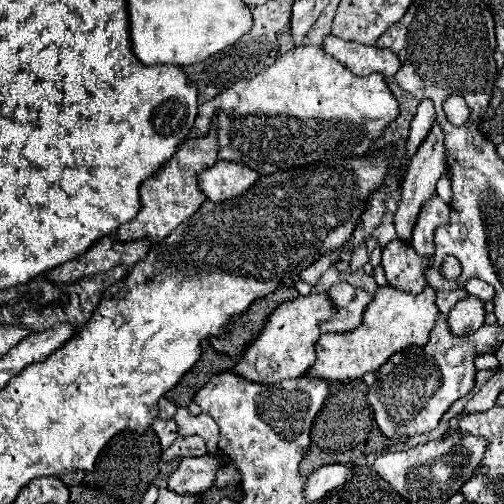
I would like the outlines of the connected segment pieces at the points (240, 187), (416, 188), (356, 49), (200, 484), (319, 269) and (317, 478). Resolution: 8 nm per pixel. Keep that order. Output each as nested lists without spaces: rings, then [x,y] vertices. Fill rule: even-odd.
[[[218,160],[214,166],[200,174],[198,184],[212,202],[224,202],[246,192],[258,180],[258,176],[258,172],[242,162]]]
[[[434,124],[432,130],[430,130],[430,134],[426,136],[426,140],[422,142],[422,146],[418,148],[418,152],[410,160],[406,178],[402,182],[402,196],[400,196],[400,202],[398,202],[396,216],[394,216],[394,228],[396,228],[396,234],[398,234],[398,238],[402,242],[410,244],[412,228],[416,224],[418,212],[422,208],[422,202],[426,202],[426,198],[430,198],[430,196],[436,194],[436,182],[444,174],[444,170],[446,170],[446,150],[442,146],[442,128],[438,124]]]
[[[332,34],[324,38],[324,50],[348,66],[356,76],[382,72],[386,78],[394,78],[400,68],[400,58],[394,52],[386,48],[344,42]]]
[[[206,454],[200,458],[184,458],[176,472],[168,478],[166,488],[176,494],[202,494],[214,484],[216,468],[216,456]]]
[[[322,254],[314,264],[310,264],[308,268],[304,268],[302,272],[300,272],[300,278],[302,280],[306,280],[308,284],[316,284],[318,282],[318,278],[326,272],[326,268],[332,264],[332,258],[330,258],[330,254]]]
[[[328,464],[314,470],[304,484],[306,502],[316,502],[330,490],[342,486],[344,480],[350,476],[348,470],[352,470],[352,466],[342,466],[342,464]]]

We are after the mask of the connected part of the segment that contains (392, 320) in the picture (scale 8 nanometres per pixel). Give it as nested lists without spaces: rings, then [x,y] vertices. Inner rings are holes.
[[[390,286],[378,288],[374,300],[364,310],[362,324],[358,328],[350,332],[328,332],[316,340],[316,362],[308,368],[306,376],[328,382],[356,380],[366,372],[378,370],[394,352],[412,344],[426,344],[426,338],[438,316],[434,300],[436,290],[430,286],[418,296],[394,290]]]

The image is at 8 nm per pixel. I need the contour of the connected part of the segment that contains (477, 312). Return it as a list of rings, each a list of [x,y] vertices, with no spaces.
[[[466,296],[452,308],[448,322],[452,334],[458,336],[478,330],[478,326],[484,324],[484,302],[476,296]]]

